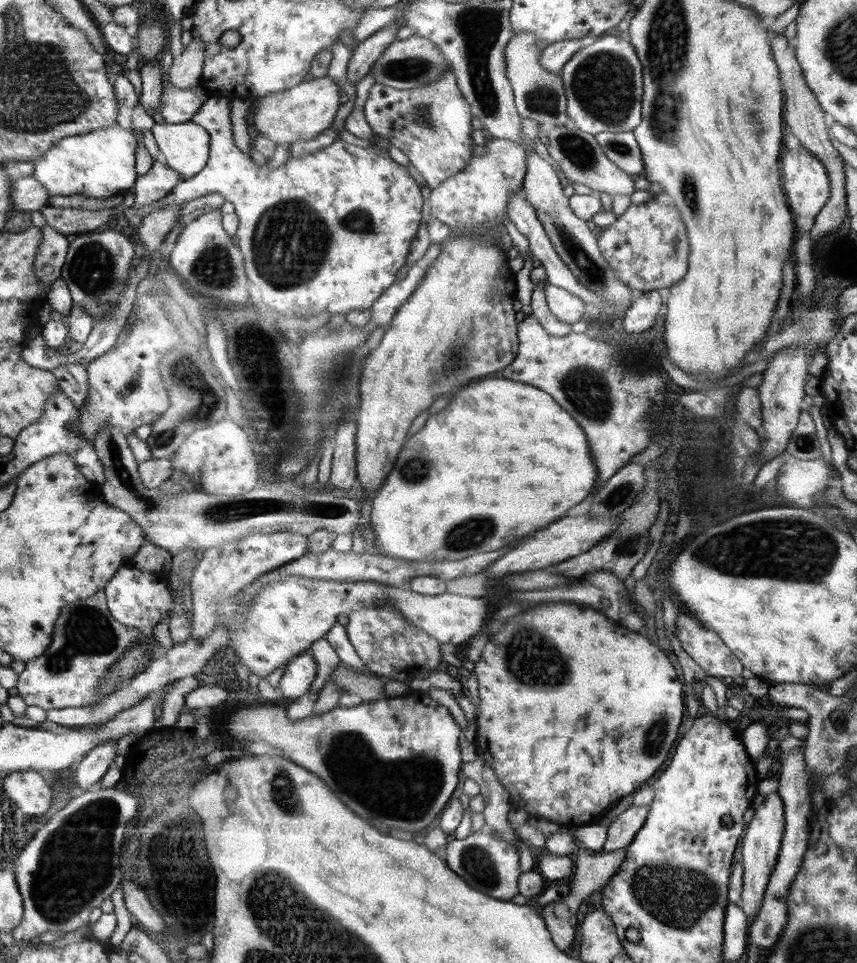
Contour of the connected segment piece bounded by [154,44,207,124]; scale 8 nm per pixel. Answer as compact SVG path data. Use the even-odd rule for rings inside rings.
M168 44L161 52L160 62L162 62L162 97L160 97L160 107L154 111L160 112L166 123L189 122L207 100L204 88L198 85L192 89L180 89L170 84L168 70L173 64L173 58Z

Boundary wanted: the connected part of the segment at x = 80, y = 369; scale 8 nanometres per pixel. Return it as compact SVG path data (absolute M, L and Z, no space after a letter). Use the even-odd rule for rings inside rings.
M61 364L52 374L61 391L77 406L83 407L88 398L89 384L86 364Z

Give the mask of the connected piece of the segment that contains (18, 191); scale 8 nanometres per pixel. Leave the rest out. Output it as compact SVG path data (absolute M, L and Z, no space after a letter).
M32 175L20 176L12 181L10 194L12 207L28 213L40 211L49 204L46 187Z

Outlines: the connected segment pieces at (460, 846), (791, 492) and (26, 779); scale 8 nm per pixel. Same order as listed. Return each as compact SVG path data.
M488 830L471 832L461 841L447 842L441 854L446 861L446 866L461 876L470 888L508 901L519 893L518 879L522 872L518 850L506 841L495 837Z
M824 458L820 460L796 460L793 464L785 462L778 476L774 480L778 493L784 497L784 502L794 502L794 504L810 504L814 496L827 487L828 481L833 476L831 464Z
M39 771L11 772L4 777L3 787L8 800L14 802L28 816L44 816L53 802L51 786L44 781Z

